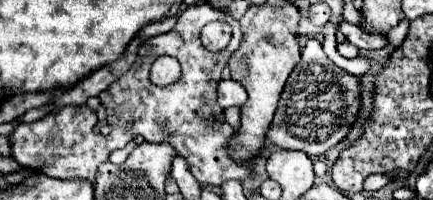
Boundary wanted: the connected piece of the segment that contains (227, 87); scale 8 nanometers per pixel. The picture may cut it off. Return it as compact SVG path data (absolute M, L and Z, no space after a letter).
M220 79L218 81L218 103L224 109L230 105L242 107L244 101L246 101L246 93L244 93L244 87L238 85L238 81L234 81L234 79Z

